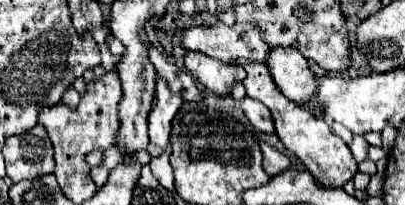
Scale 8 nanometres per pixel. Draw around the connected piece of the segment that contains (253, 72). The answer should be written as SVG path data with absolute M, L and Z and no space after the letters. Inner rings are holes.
M236 60L236 64L240 64L248 74L246 80L244 80L248 96L254 98L254 100L260 100L262 104L266 104L270 108L270 112L274 116L274 122L276 122L278 138L284 142L284 146L302 162L305 169L309 170L319 183L324 186L342 188L348 180L353 179L356 172L358 172L358 162L354 160L348 144L332 132L332 128L328 126L328 122L322 116L316 116L308 108L290 102L280 92L276 82L272 80L270 70L266 68L266 64L250 62L250 60ZM304 148L306 148L306 152L304 152Z

